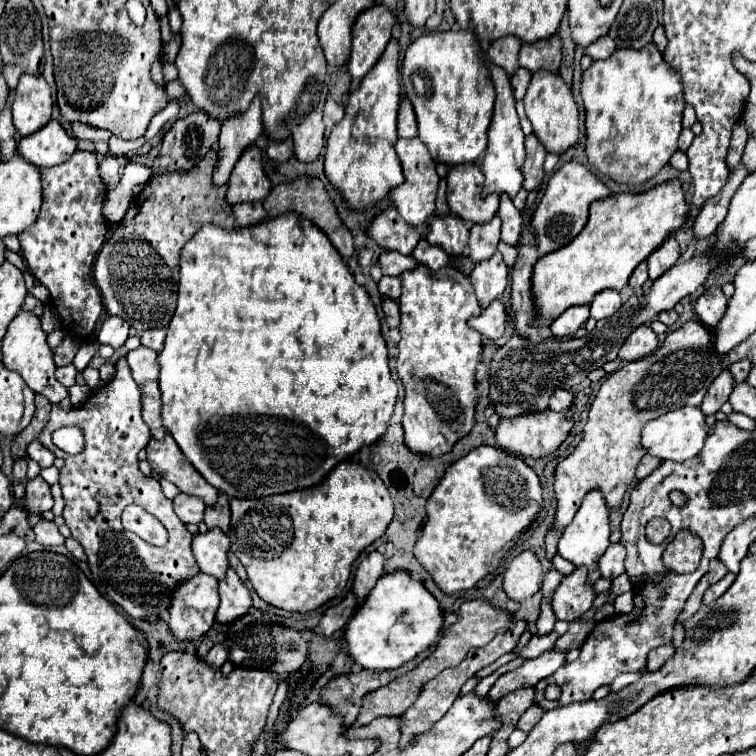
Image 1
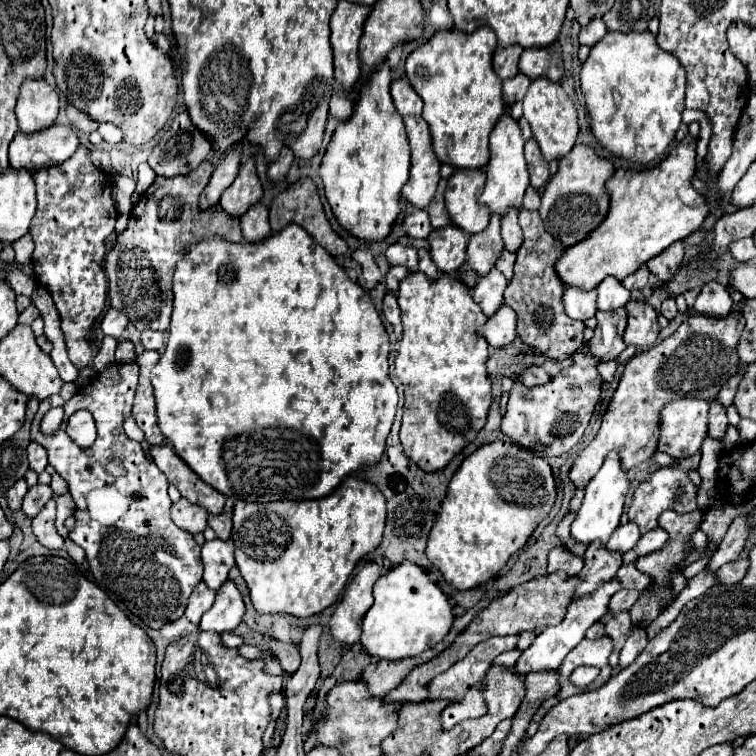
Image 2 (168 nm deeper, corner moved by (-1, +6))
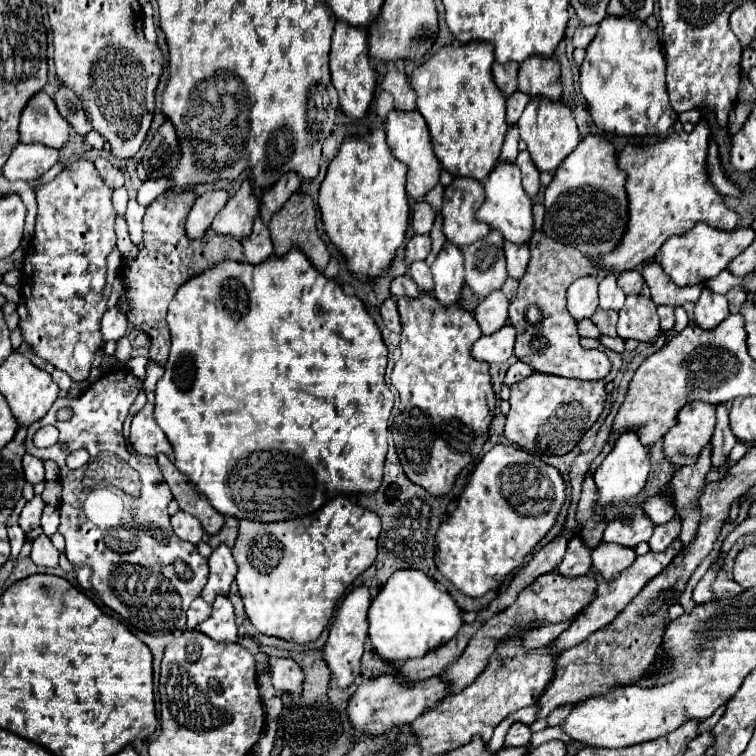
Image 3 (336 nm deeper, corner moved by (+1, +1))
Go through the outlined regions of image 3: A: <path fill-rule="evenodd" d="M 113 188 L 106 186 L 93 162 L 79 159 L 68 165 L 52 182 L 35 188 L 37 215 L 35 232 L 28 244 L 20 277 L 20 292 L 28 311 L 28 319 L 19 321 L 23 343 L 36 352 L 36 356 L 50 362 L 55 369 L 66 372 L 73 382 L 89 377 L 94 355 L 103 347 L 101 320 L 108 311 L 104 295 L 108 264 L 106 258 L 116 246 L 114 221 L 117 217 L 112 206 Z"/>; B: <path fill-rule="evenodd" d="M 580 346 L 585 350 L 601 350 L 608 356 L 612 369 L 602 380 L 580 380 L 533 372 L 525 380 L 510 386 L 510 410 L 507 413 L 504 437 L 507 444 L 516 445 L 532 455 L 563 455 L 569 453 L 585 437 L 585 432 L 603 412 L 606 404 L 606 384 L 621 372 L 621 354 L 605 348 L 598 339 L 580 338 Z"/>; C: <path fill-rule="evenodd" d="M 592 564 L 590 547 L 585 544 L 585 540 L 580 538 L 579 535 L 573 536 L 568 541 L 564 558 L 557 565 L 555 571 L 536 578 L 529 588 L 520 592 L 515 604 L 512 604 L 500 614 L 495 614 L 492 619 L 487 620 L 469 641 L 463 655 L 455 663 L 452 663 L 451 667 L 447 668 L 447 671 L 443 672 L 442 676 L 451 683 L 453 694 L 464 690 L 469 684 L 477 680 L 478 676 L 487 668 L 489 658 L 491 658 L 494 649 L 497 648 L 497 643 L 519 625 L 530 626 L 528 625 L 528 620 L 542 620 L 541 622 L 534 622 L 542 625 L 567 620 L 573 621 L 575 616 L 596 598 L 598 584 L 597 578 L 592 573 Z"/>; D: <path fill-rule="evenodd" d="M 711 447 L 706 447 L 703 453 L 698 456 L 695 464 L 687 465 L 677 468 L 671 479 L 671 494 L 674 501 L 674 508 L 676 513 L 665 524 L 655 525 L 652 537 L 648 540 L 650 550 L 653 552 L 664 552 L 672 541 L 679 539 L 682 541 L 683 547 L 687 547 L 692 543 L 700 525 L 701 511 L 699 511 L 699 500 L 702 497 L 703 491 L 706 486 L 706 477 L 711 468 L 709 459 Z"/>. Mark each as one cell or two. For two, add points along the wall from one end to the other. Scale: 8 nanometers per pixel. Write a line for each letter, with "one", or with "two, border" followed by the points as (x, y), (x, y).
A: one
B: one
C: two, border (555, 571), (567, 576), (592, 573)
D: two, border (676, 512), (680, 518), (679, 538)

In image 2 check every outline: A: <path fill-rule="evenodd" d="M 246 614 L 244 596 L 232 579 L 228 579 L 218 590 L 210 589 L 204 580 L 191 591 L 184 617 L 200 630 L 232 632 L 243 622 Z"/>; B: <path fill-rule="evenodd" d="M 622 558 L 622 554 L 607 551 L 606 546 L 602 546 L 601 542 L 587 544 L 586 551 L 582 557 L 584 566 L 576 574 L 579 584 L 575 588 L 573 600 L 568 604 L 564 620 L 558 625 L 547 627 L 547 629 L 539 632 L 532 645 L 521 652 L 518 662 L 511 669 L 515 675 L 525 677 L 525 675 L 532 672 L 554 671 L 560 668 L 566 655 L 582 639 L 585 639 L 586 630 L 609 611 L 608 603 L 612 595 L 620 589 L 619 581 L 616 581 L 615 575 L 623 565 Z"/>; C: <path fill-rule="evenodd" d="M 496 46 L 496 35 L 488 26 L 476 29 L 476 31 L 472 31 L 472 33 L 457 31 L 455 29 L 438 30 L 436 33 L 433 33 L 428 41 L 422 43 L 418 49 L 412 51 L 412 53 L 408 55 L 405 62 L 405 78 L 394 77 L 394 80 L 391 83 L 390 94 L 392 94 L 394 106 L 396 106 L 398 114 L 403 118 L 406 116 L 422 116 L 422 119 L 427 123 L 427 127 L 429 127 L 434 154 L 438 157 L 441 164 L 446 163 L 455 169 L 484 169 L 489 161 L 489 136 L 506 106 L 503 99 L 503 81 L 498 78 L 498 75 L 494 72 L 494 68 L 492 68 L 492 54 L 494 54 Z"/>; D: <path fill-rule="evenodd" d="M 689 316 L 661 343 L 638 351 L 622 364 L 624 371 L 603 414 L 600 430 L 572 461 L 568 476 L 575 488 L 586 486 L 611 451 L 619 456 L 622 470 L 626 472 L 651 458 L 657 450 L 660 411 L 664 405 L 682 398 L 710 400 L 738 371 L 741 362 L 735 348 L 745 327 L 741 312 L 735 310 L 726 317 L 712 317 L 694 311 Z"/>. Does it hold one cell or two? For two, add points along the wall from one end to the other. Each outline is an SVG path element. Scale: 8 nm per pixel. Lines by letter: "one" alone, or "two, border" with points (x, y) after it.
A: two, border (216, 590), (213, 603), (199, 620), (199, 625)
B: two, border (615, 578), (605, 582), (588, 594), (573, 600)
C: two, border (406, 77), (409, 85), (421, 98), (421, 115)
D: one

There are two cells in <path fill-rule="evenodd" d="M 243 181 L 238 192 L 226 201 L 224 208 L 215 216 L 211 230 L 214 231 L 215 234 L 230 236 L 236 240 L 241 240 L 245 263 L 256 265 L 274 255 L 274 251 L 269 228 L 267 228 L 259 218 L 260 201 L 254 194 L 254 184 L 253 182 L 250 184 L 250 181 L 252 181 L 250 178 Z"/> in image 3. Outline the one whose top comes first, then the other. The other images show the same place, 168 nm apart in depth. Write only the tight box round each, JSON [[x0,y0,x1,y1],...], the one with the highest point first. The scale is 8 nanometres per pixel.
[[211,178,260,241],[241,217,274,264]]

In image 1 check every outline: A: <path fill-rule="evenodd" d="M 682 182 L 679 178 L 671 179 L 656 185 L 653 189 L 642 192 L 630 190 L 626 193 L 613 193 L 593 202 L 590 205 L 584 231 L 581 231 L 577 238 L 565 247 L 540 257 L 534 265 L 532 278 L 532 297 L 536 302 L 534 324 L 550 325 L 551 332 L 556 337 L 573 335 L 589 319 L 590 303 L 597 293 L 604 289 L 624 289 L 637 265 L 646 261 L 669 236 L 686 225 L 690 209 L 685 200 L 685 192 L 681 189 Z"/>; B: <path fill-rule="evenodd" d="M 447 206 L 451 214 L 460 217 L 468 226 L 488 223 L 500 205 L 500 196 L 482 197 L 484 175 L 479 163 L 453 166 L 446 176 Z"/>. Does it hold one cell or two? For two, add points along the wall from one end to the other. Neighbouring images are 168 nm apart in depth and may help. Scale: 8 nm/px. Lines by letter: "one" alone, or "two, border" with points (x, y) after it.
A: two, border (589, 305), (577, 304), (570, 306), (561, 312), (550, 324)
B: one

